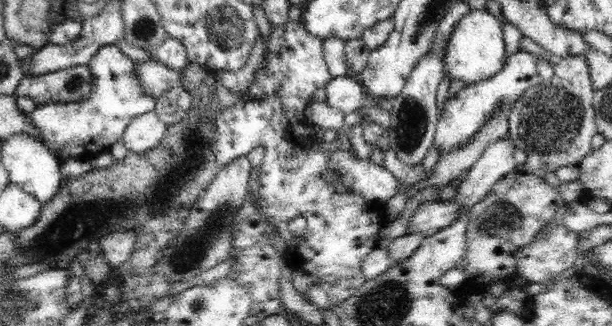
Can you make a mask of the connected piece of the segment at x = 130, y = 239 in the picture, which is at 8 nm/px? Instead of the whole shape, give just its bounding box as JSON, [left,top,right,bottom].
[99,229,135,267]

